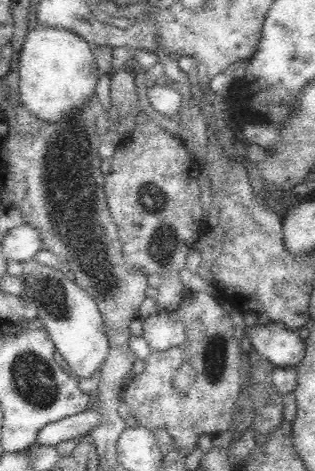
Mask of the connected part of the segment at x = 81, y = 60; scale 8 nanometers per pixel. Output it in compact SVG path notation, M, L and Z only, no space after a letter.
M39 25L29 30L22 51L17 55L18 91L24 108L41 121L57 123L65 121L71 113L95 97L101 73L92 48L71 30Z

